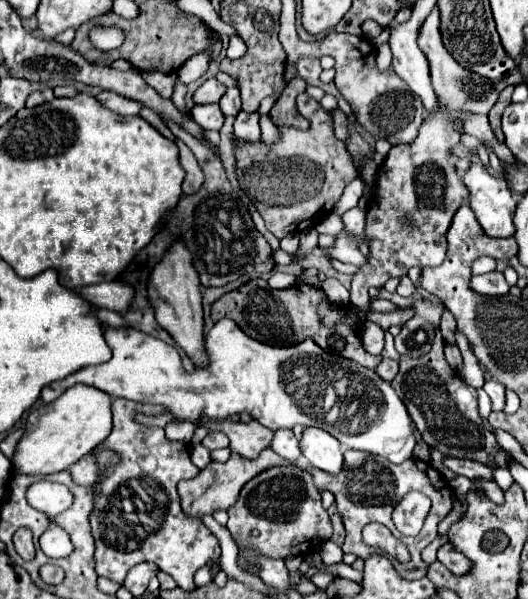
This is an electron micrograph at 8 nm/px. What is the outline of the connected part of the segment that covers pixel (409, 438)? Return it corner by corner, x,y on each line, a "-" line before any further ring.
223,318
205,336
209,366
195,368
193,374
187,374
177,350
155,336
135,328
113,326
103,326
103,336
113,352
111,360
85,366
45,386
41,390
45,404
57,400
69,386
85,384
107,392
111,398
165,406
179,420
177,426
165,428
167,438
185,444
191,442
195,432
193,422
197,418
225,420
233,414
249,412
269,430
293,428
295,424
317,426
335,436
343,448
377,454
393,464
401,464
413,456
415,426
391,384
381,382
375,370
321,350
313,340
287,348
265,346
245,336
233,320

